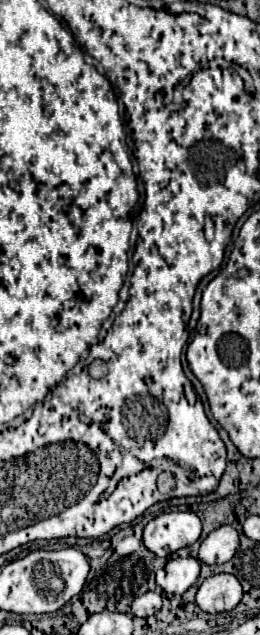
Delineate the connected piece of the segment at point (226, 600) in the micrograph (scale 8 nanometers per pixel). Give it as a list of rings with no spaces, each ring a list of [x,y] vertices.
[[[216,574],[202,582],[196,592],[196,604],[200,610],[216,614],[230,612],[242,600],[242,586],[232,574]]]

